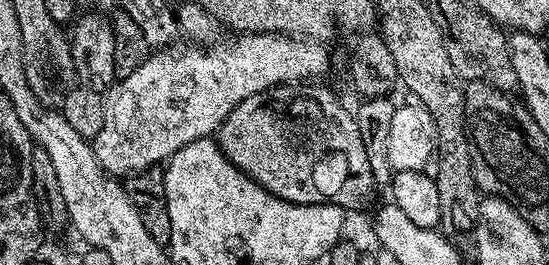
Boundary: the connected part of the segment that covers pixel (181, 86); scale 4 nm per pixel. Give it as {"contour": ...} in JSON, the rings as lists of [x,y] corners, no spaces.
{"contour":[[[261,31],[259,33],[243,33],[244,35],[240,35],[237,37],[237,39],[232,39],[229,41],[229,43],[220,43],[214,47],[213,45],[188,45],[192,47],[184,47],[181,49],[181,51],[172,51],[176,49],[156,49],[149,54],[149,57],[146,61],[142,61],[142,65],[138,65],[138,69],[134,69],[134,73],[130,73],[130,77],[126,77],[125,79],[113,82],[112,86],[108,88],[106,94],[103,96],[104,100],[104,116],[102,117],[102,129],[98,129],[98,133],[96,134],[96,138],[91,140],[91,145],[93,149],[96,150],[96,156],[98,157],[98,161],[102,165],[102,169],[106,172],[108,172],[109,176],[112,177],[127,177],[129,175],[137,175],[139,171],[145,171],[147,167],[155,167],[157,165],[163,164],[165,161],[172,158],[172,155],[178,150],[182,149],[186,145],[190,145],[191,143],[200,143],[201,141],[207,140],[204,139],[207,137],[215,136],[216,132],[220,129],[220,123],[222,121],[226,121],[226,117],[228,114],[233,111],[233,109],[236,108],[238,104],[240,104],[242,101],[246,101],[250,96],[252,95],[259,95],[263,96],[265,94],[264,91],[268,91],[271,89],[271,87],[276,87],[279,85],[279,83],[288,83],[284,85],[296,85],[292,83],[296,83],[299,81],[300,78],[303,77],[303,75],[320,75],[323,73],[324,70],[328,67],[328,51],[326,48],[323,47],[320,43],[312,43],[316,41],[309,41],[307,38],[304,37],[293,37],[291,35],[275,35],[274,33],[266,33],[265,31]]]}

